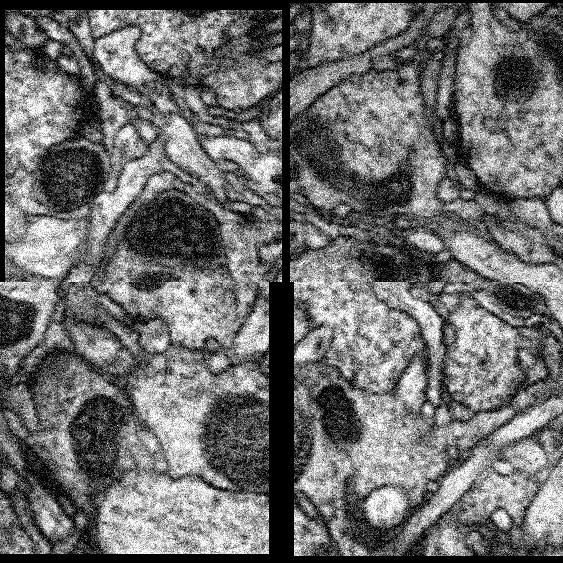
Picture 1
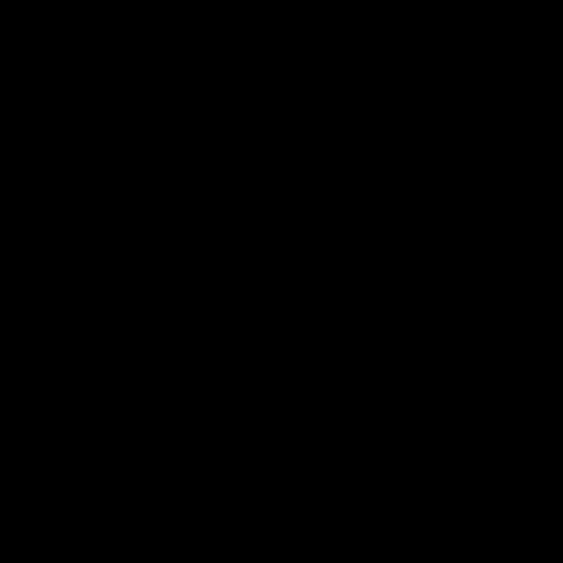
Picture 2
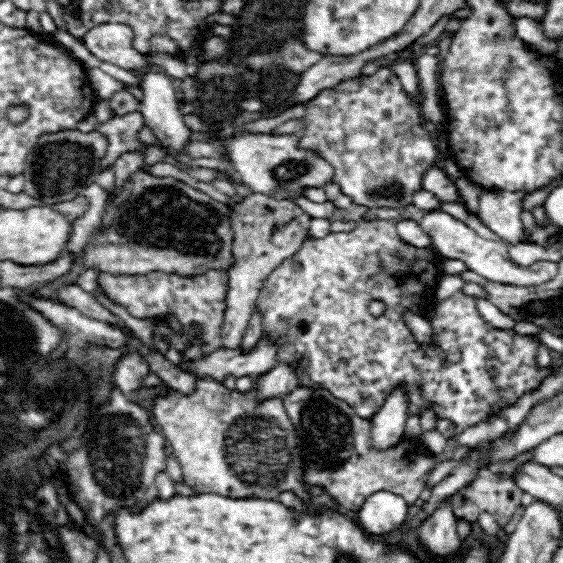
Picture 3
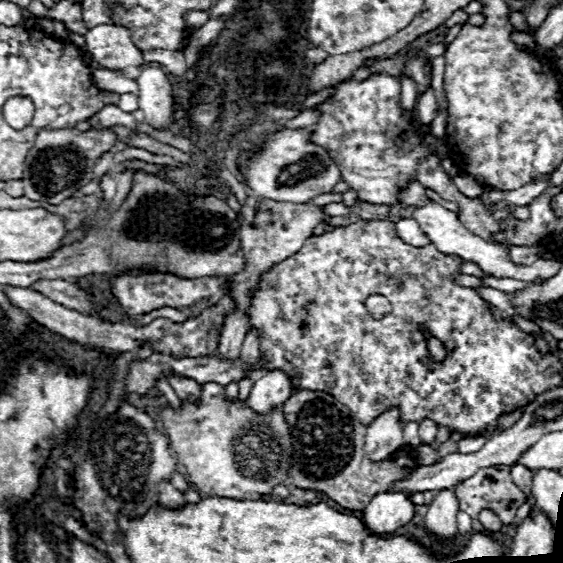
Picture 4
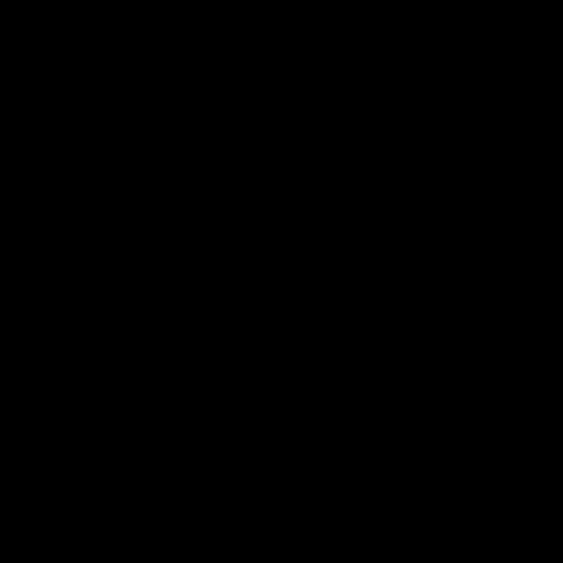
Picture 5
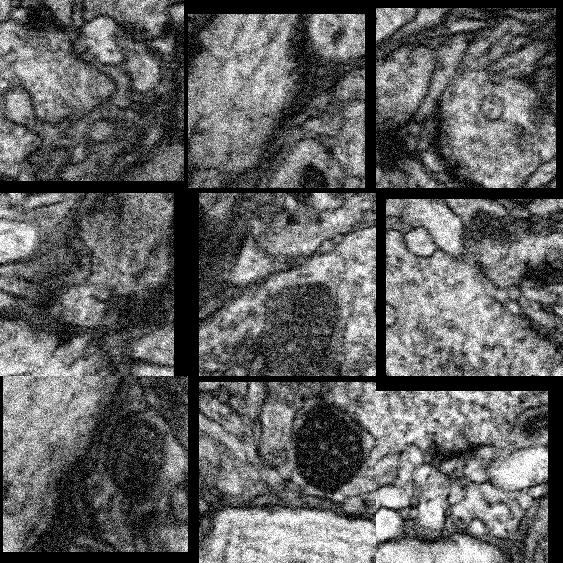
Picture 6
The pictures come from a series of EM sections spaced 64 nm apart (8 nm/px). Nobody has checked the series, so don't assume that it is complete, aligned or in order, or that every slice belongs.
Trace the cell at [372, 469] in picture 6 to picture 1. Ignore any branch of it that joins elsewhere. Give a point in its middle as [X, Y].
[413, 384]

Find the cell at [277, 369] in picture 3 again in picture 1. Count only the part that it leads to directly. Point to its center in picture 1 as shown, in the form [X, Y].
[314, 347]

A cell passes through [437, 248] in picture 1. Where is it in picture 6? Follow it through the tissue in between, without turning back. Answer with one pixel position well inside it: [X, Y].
[419, 241]

